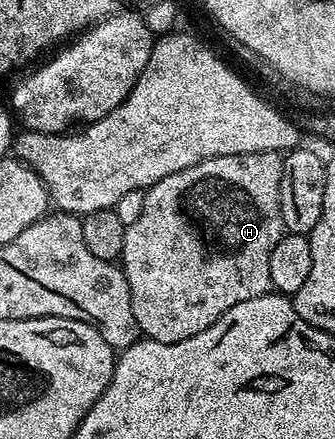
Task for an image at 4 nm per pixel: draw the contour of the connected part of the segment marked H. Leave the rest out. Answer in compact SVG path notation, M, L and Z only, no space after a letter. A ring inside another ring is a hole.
M277 151L261 153L245 153L244 155L226 155L213 157L185 169L181 173L173 173L147 188L141 215L133 224L127 225L125 245L121 256L121 266L129 281L129 293L133 297L133 317L137 317L140 332L146 338L162 343L185 341L185 337L197 337L213 321L217 321L233 305L241 305L241 301L253 301L253 297L261 297L272 290L269 277L269 253L273 253L273 245L285 234L281 217L281 169L283 155Z

